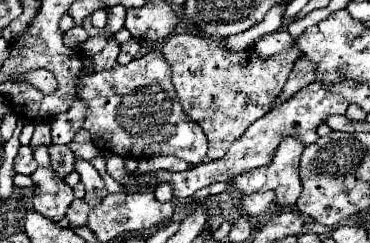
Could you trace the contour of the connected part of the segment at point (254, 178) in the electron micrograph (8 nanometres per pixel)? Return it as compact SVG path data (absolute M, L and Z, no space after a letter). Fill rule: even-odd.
M283 139L271 165L243 173L235 177L231 185L247 195L255 191L273 191L277 207L291 207L301 195L299 157L303 149L299 141Z

